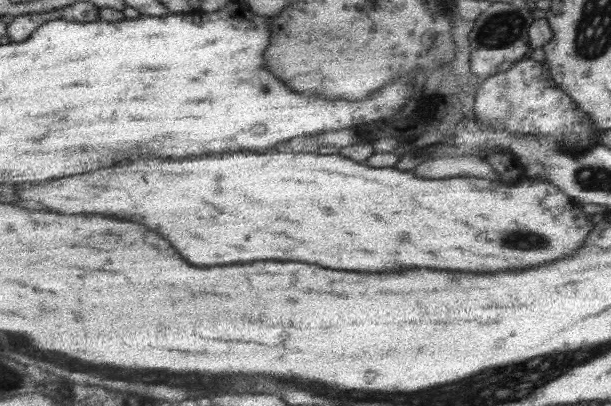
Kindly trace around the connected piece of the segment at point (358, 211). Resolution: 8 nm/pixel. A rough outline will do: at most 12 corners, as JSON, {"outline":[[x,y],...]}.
{"outline":[[138,158],[22,188],[194,266],[506,272],[594,230],[540,177]]}

